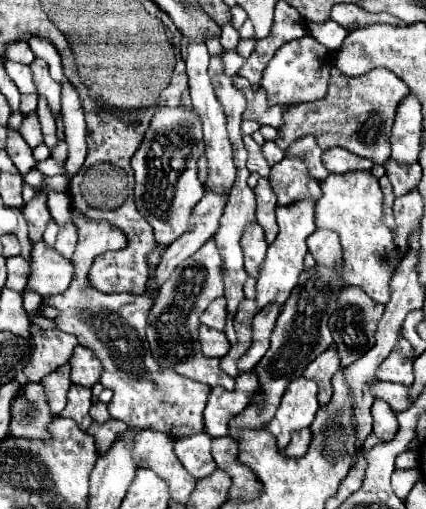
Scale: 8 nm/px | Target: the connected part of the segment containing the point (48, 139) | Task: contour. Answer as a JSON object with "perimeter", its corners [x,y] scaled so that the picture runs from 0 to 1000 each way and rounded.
{"perimeter":[[[92,191],[92,206],[87,206],[87,226],[92,226],[92,242],[101,253],[101,269],[106,269],[106,285],[120,293],[134,281],[134,265],[129,265],[129,226],[120,222],[110,194]]]}

